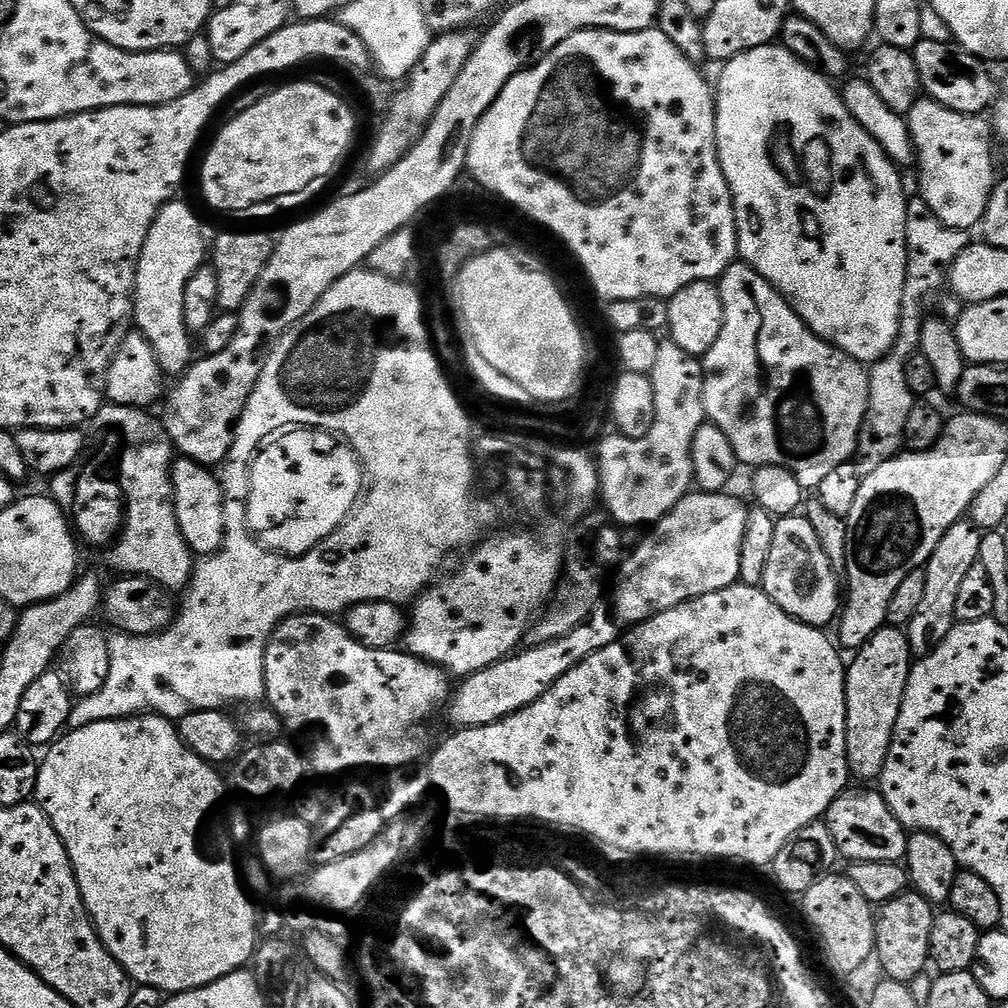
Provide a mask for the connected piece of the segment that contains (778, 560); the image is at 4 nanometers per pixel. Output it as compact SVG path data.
M800 514L779 517L773 549L770 550L761 584L768 597L803 624L826 628L837 619L840 612L842 592L838 590L838 580L808 518Z

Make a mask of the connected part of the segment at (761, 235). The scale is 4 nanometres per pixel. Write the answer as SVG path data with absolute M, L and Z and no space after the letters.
M775 43L742 52L723 65L720 72L720 85L714 88L716 98L716 145L720 155L720 165L726 174L726 182L732 191L736 233L738 234L738 256L749 268L766 278L783 296L784 301L804 319L804 325L821 336L835 348L841 348L847 356L852 356L861 364L868 366L892 351L898 338L900 311L902 310L902 290L906 282L908 251L906 250L906 214L909 197L904 196L904 184L900 181L901 169L893 164L884 153L882 146L858 126L858 122L846 110L843 95L831 79L823 72L816 71L809 64L803 64L794 54Z

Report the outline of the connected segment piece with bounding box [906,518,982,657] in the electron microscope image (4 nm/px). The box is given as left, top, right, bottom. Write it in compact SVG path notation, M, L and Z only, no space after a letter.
M965 518L950 526L950 530L942 534L942 542L934 546L934 554L923 567L926 574L926 594L922 597L914 618L910 618L906 626L908 641L917 657L927 656L934 651L942 638L946 638L946 634L950 634L952 627L957 624L954 606L958 590L970 571L970 566L978 563L981 537L981 529L977 528L971 519Z

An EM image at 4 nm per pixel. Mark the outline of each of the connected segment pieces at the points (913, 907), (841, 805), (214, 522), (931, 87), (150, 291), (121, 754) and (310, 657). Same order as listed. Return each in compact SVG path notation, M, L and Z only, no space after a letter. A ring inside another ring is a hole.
M909 890L879 905L876 914L875 959L880 959L883 975L890 980L911 982L925 975L930 964L930 930L934 930L937 909L921 892ZM925 967L925 968L924 968Z
M845 790L834 801L826 813L830 834L834 834L836 851L848 862L894 862L901 863L908 854L909 833L898 822L898 818L886 806L879 791L852 792Z
M188 457L173 461L170 478L175 502L175 516L183 538L191 551L199 557L219 552L225 540L225 504L223 483L211 473L207 465L198 464Z
M921 38L912 57L918 66L921 89L942 106L967 116L979 116L993 107L998 96L996 84L988 73L989 65L979 56L970 54L955 42L934 42Z
M177 198L161 208L160 213L156 215L150 226L148 237L142 246L140 260L136 263L134 324L140 335L145 336L150 342L161 373L168 378L179 377L187 372L194 363L193 337L189 333L184 317L184 295L186 294L186 282L190 282L190 278L206 260L206 240L204 244L204 232L200 229L200 220L196 217L195 210L190 205L183 204L182 200Z
M155 714L94 722L90 726L65 731L45 752L48 753L42 756L36 770L35 803L50 818L58 838L62 838L62 846L66 846L84 905L88 915L92 917L92 923L96 925L100 941L128 971L133 981L146 988L157 988L162 994L175 994L201 988L210 982L218 982L218 978L226 978L226 974L241 971L251 961L258 943L255 934L255 907L253 902L248 901L250 896L246 891L241 869L238 864L236 868L232 861L225 837L220 837L212 825L212 815L215 814L216 807L220 804L220 795L224 792L224 784L216 773L219 771L201 756L194 754L194 750L186 747L179 727L173 721Z
M297 614L288 616L272 632L272 637L268 639L268 645L264 651L264 694L263 699L267 707L279 717L281 725L292 732L309 732L316 741L312 744L312 760L310 756L311 769L321 776L333 778L333 776L344 776L347 772L364 772L367 768L384 768L391 770L394 768L406 768L415 765L417 762L429 755L428 739L432 732L428 729L428 723L436 715L443 713L447 709L454 691L454 684L449 673L439 668L436 664L427 664L424 660L412 655L407 650L397 650L396 648L368 648L362 642L358 642L351 636L348 629L344 627L339 619L328 614Z

